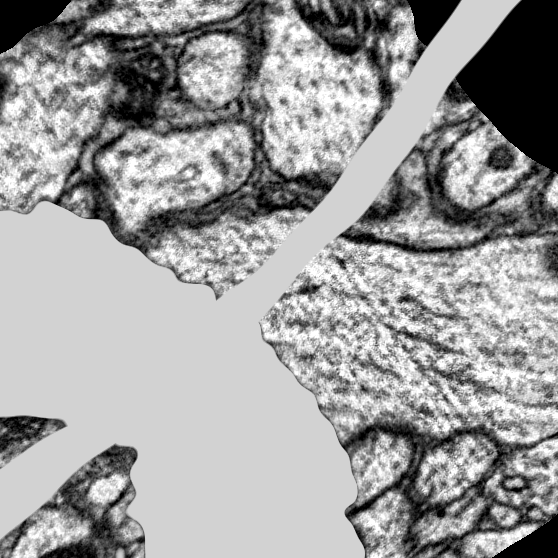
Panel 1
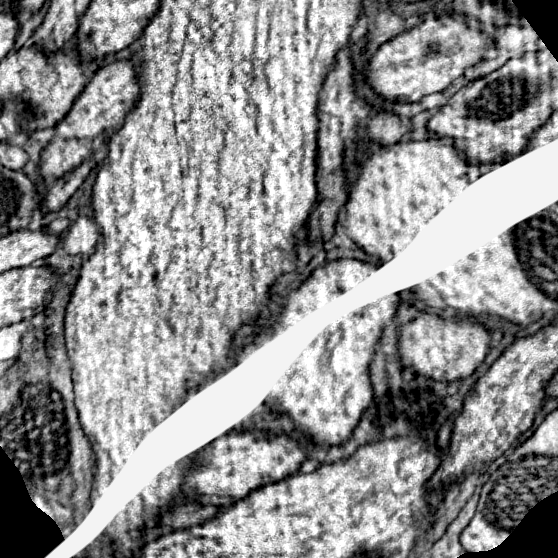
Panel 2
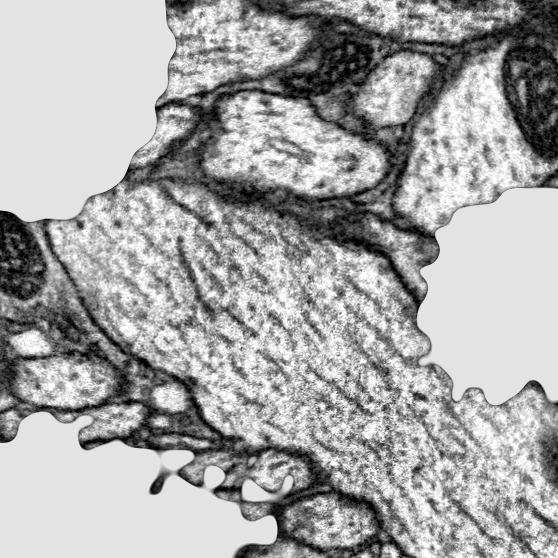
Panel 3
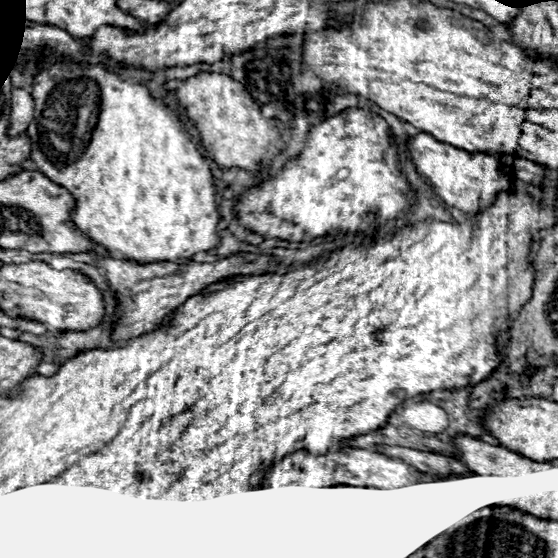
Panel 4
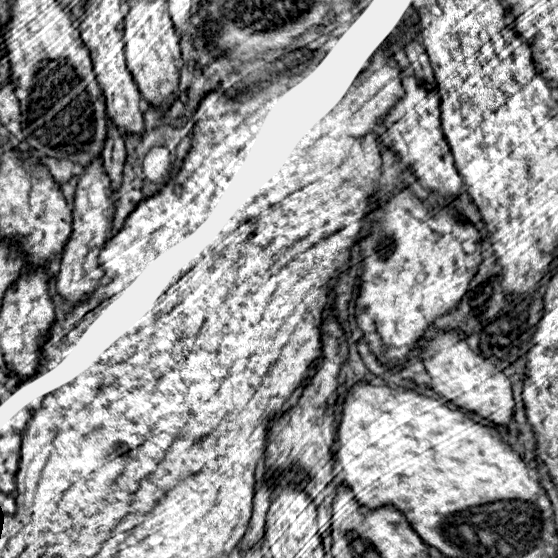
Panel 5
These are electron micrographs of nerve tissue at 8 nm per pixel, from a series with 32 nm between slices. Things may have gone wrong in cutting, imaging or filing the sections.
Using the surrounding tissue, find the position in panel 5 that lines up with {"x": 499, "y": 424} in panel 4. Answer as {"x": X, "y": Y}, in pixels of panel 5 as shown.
{"x": 158, "y": 97}

